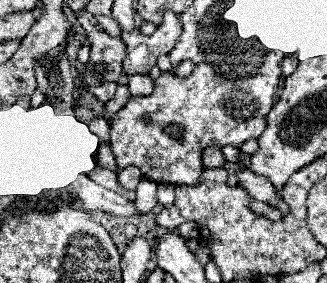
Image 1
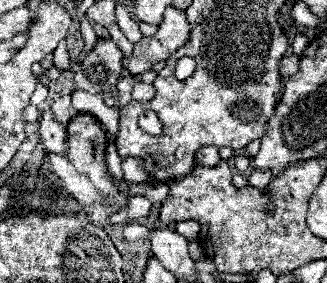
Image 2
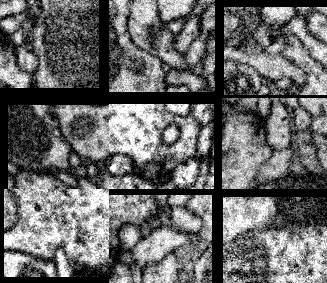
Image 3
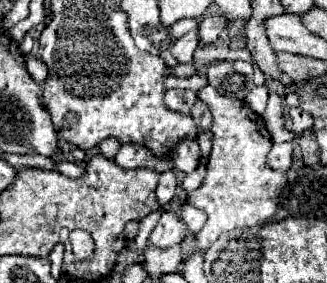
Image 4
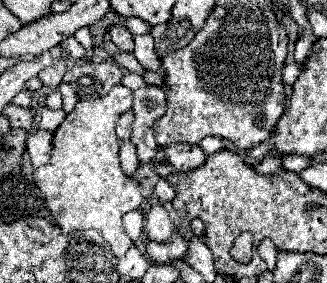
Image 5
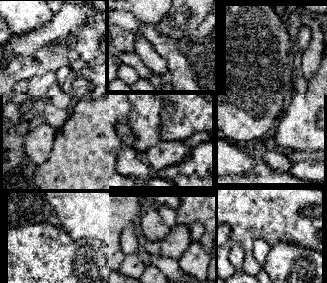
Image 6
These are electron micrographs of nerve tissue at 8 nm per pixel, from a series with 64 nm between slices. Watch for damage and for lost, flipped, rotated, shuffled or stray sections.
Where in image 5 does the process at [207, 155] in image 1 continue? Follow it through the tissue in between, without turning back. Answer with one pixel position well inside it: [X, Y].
[176, 158]

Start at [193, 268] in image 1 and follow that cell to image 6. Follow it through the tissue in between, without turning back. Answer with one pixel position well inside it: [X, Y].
[153, 227]

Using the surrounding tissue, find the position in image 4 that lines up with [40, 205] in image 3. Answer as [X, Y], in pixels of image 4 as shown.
[36, 211]

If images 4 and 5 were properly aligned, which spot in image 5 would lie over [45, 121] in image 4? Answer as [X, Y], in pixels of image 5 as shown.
[281, 121]

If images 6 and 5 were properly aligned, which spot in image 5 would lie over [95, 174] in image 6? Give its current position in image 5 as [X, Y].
[92, 175]

